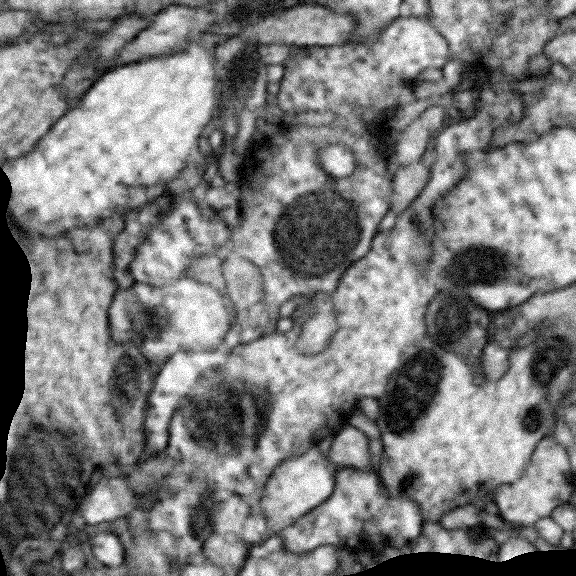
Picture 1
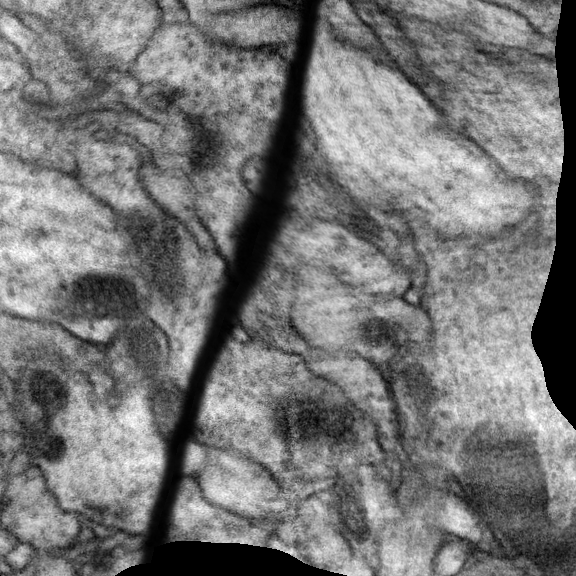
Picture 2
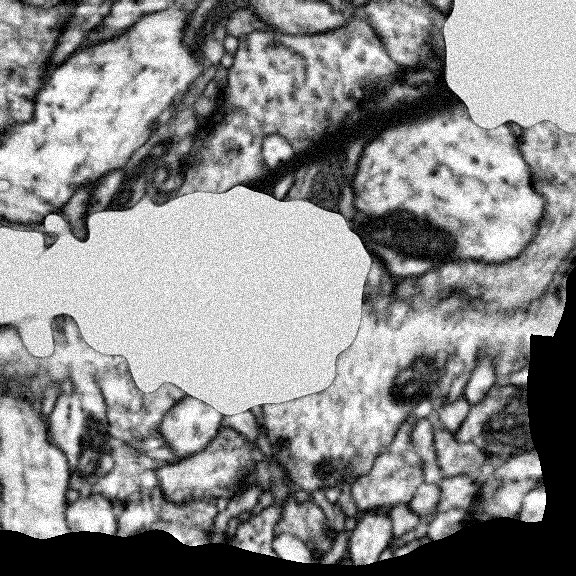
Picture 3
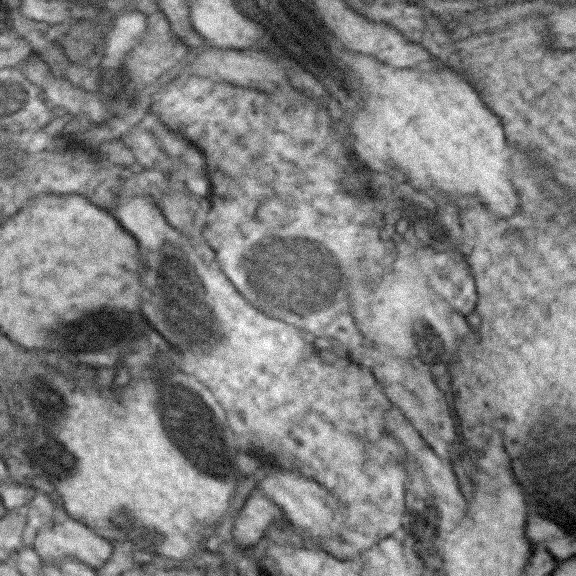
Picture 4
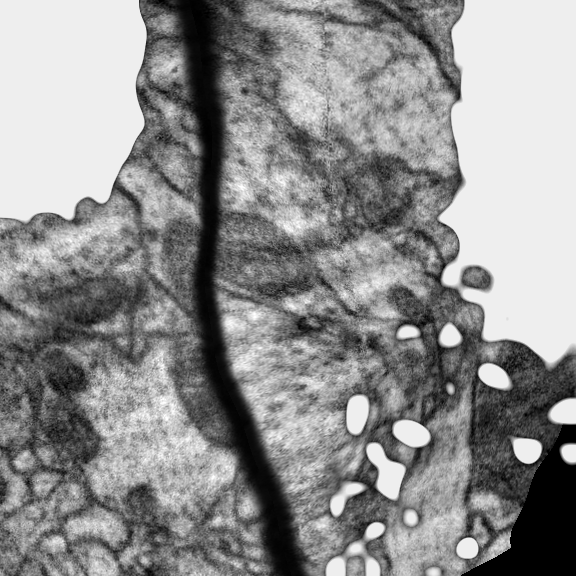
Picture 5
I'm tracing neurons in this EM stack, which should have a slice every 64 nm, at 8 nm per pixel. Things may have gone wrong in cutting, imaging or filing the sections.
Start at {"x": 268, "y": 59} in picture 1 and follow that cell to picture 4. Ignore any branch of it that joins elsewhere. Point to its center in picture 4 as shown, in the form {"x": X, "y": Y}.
{"x": 307, "y": 84}

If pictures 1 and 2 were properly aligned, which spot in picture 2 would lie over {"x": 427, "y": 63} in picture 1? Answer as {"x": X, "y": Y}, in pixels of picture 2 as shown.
{"x": 158, "y": 75}

